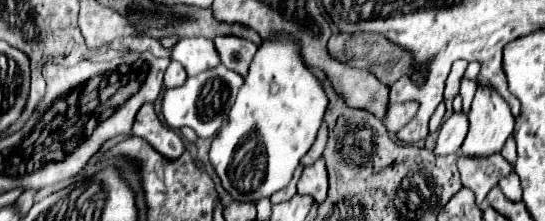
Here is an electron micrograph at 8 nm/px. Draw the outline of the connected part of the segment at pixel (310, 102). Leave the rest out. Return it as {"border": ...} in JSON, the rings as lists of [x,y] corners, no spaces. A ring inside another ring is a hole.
{"border":[[[277,36],[271,42],[263,42],[229,112],[227,124],[211,142],[211,164],[231,198],[257,202],[283,190],[299,166],[299,160],[311,148],[325,108],[327,96],[321,82],[303,64],[295,40]]]}

